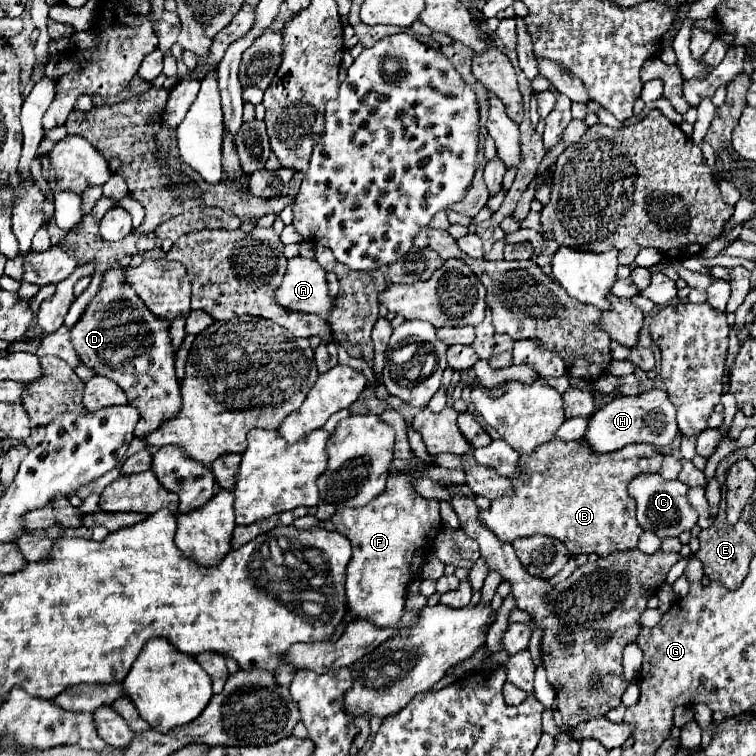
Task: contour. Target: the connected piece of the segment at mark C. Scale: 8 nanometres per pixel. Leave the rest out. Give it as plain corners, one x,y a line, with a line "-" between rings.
644,473
630,481
628,491
632,493
632,499
636,501
636,505
638,507
642,505
642,511
638,511
638,515
636,515
638,523
646,531
656,533
660,539
662,537
678,537
682,531
690,531
696,525
698,515
686,501
688,485
684,485
682,481
668,481
668,479
660,477
658,473

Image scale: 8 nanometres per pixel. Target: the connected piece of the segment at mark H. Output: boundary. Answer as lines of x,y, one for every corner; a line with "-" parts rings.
646,391
638,397
616,397
610,403
606,403
602,409
592,413
588,419
586,433
582,441
594,451
594,453
610,453
616,449
622,449
630,443
650,443
650,445
670,445
672,439
678,433
676,425
676,407
668,399
666,391

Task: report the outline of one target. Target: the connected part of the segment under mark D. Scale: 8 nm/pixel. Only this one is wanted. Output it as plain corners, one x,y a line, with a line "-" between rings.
108,267
106,269
98,293
94,295
94,299
82,313
80,321
72,327
70,341
72,341
74,351
78,353
80,361
86,367
116,381
124,389
128,403
140,411
140,421
134,427
134,435
142,437
142,435
154,431
162,421
170,419
178,411
180,383
174,373
174,345
170,341
170,331
168,331
170,323
168,323
168,319
156,319
156,315
152,315
152,311
148,311
148,307
144,307
144,303
140,303
140,297
136,295
136,291
132,291
132,287
128,287
128,283
124,283
124,271
126,271
126,267

